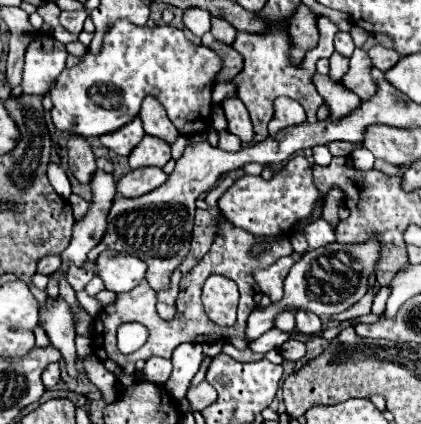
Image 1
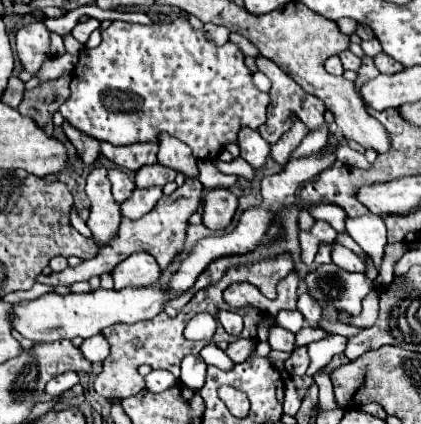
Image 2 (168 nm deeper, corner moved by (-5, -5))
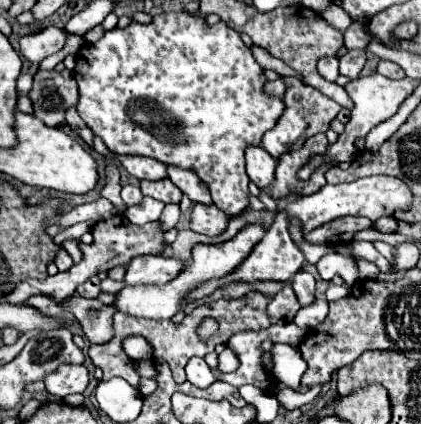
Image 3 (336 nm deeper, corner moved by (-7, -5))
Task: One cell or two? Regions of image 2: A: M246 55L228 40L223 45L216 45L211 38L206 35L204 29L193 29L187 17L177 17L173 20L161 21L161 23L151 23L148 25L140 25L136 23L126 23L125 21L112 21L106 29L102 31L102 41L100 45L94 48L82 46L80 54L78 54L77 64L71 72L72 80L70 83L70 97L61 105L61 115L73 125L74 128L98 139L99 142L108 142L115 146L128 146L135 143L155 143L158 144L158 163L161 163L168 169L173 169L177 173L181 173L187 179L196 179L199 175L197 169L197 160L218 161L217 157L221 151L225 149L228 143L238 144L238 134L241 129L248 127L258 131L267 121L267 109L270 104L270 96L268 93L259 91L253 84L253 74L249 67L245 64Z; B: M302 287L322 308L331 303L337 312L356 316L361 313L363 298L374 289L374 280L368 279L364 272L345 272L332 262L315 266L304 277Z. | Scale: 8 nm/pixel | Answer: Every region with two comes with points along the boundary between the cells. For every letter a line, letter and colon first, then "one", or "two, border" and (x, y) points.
A: two, border (158, 143), (158, 139), (164, 133), (172, 135), (184, 142), (197, 159)
B: one

